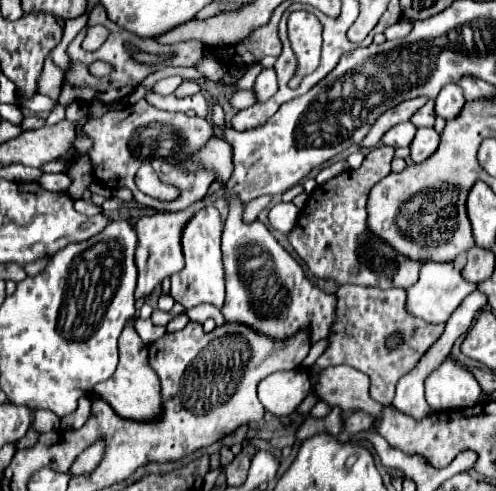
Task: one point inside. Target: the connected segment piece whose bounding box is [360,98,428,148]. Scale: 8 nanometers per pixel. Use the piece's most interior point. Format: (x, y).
(402, 112)

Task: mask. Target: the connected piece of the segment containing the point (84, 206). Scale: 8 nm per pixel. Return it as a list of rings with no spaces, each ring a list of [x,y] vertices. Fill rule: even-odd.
[[[78,199],[74,201],[74,208],[79,213],[85,214],[86,216],[94,216],[102,211],[102,208],[96,206],[89,200]]]

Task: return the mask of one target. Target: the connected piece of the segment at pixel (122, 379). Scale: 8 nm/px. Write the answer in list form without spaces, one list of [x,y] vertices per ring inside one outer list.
[[[128,324],[122,330],[120,340],[118,340],[118,348],[120,348],[120,362],[118,362],[116,372],[112,374],[110,380],[100,382],[94,392],[100,398],[104,398],[120,418],[134,420],[134,422],[156,422],[162,416],[160,410],[164,410],[162,408],[162,394],[160,394],[160,378],[150,368],[148,348],[132,324]]]

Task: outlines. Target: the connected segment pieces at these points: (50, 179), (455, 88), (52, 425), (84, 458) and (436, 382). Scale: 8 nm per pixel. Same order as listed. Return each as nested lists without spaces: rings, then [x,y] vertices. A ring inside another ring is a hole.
[[[60,172],[60,174],[44,174],[40,178],[40,184],[46,190],[68,190],[68,186],[72,184],[72,178],[66,172]]]
[[[448,84],[440,90],[438,98],[436,98],[436,114],[442,116],[444,120],[456,118],[456,114],[460,114],[460,108],[464,106],[464,94],[460,90],[458,84]]]
[[[40,410],[40,412],[34,412],[32,428],[38,434],[44,434],[44,432],[50,432],[50,430],[58,430],[60,428],[60,420],[56,418],[56,414],[48,414],[46,410]]]
[[[96,442],[88,450],[84,450],[84,454],[80,454],[80,458],[74,462],[72,474],[84,474],[84,472],[90,472],[92,468],[96,468],[100,464],[102,450],[104,450],[102,442]]]
[[[452,356],[426,378],[426,400],[432,408],[474,406],[478,396],[480,384],[472,372],[462,368]]]

